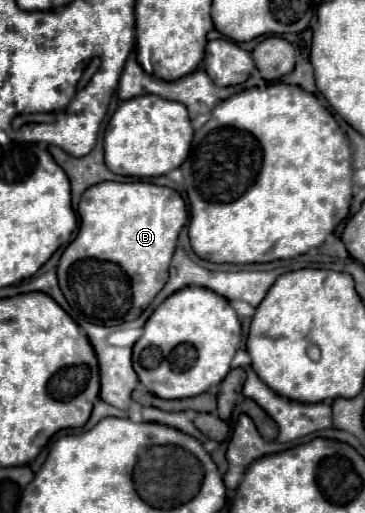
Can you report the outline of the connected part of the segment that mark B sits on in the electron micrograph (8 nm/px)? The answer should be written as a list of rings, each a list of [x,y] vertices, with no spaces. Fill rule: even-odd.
[[[102,181],[82,193],[78,215],[82,221],[80,231],[64,249],[58,263],[58,283],[66,301],[78,315],[96,325],[120,325],[124,321],[138,319],[168,281],[168,267],[176,249],[178,233],[188,219],[184,199],[176,189],[148,181]]]

